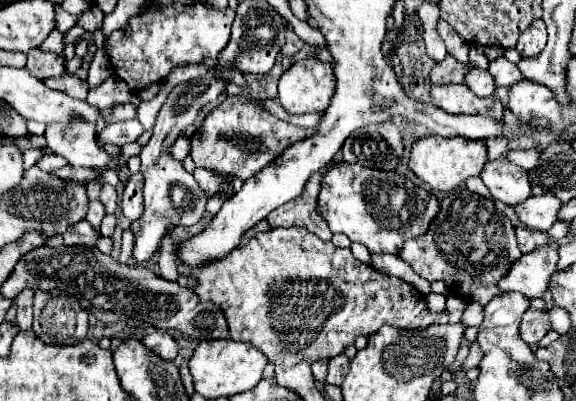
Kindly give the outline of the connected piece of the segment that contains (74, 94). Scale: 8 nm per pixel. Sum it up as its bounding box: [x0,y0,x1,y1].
[45,76,89,100]

